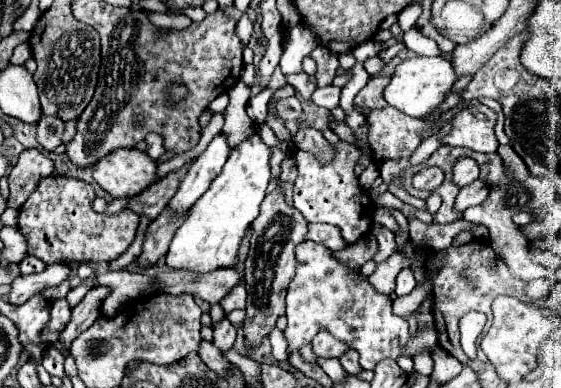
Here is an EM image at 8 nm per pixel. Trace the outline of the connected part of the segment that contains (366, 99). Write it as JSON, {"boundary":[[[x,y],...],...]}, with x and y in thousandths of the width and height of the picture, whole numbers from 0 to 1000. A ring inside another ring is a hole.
{"boundary":[[[668,196],[661,201],[651,227],[640,232],[633,247],[633,273],[636,278],[686,278],[690,263],[683,253],[683,227],[690,222],[697,196]]]}

